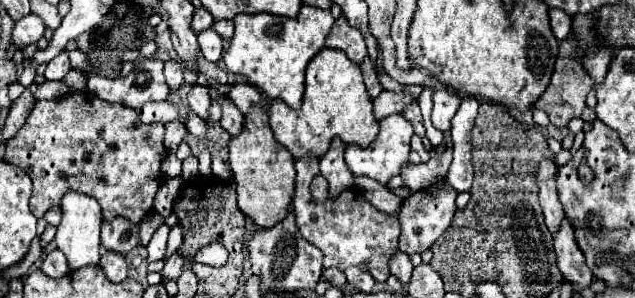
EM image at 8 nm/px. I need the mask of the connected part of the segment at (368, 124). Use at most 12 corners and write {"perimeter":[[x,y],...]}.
{"perimeter":[[322,49],[300,109],[270,105],[270,127],[296,159],[332,137],[368,147],[378,121],[360,65]]}

